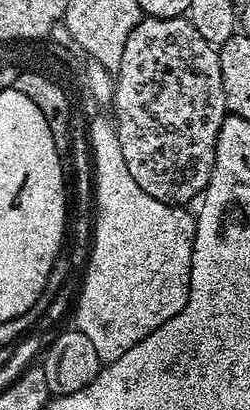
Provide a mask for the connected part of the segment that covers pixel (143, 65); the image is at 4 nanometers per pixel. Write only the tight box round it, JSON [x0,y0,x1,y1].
[113,17,229,205]

